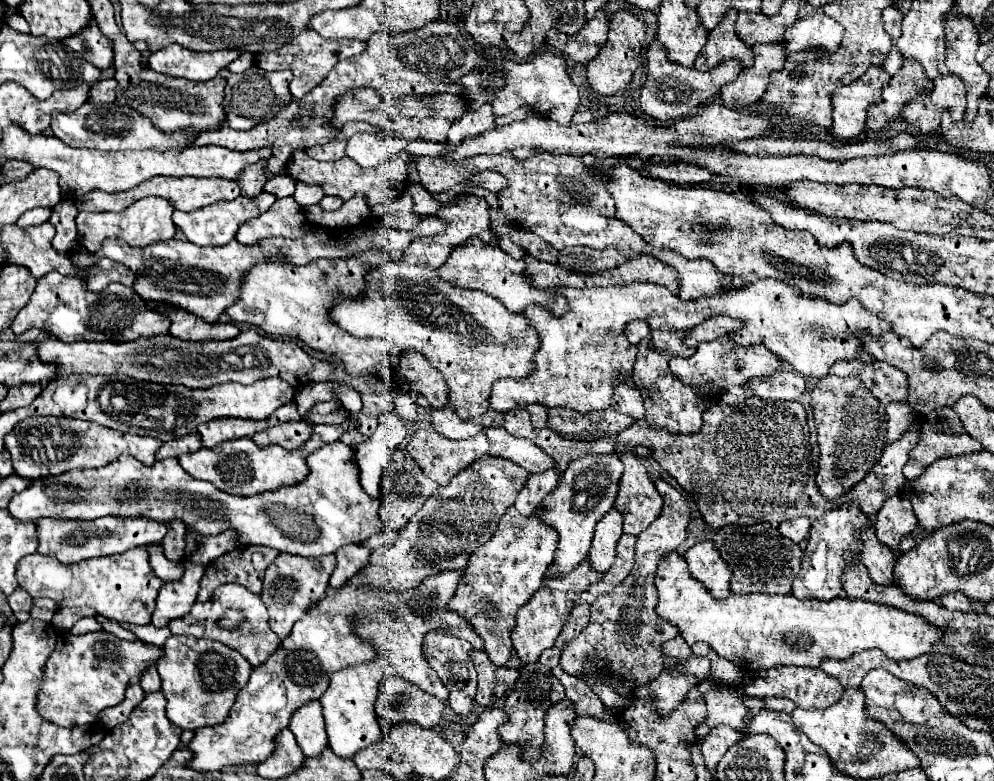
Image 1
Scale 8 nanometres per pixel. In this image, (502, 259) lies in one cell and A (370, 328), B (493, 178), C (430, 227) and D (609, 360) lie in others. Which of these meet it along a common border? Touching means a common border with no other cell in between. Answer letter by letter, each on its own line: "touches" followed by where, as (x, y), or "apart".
A: touches (469, 288)
B: apart
C: apart
D: touches (549, 307)

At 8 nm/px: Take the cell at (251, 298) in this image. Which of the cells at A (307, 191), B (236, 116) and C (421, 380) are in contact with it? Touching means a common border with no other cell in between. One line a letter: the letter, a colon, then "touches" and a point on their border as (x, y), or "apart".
A: apart
B: apart
C: touches (397, 370)

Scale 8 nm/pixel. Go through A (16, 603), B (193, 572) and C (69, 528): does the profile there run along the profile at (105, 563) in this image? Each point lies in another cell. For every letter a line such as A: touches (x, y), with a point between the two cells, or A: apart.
A: touches (26, 591)
B: touches (154, 602)
C: touches (90, 557)

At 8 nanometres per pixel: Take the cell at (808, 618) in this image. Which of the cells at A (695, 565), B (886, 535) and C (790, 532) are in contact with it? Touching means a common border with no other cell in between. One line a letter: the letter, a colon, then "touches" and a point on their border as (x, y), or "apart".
A: touches (701, 582)
B: apart
C: apart

